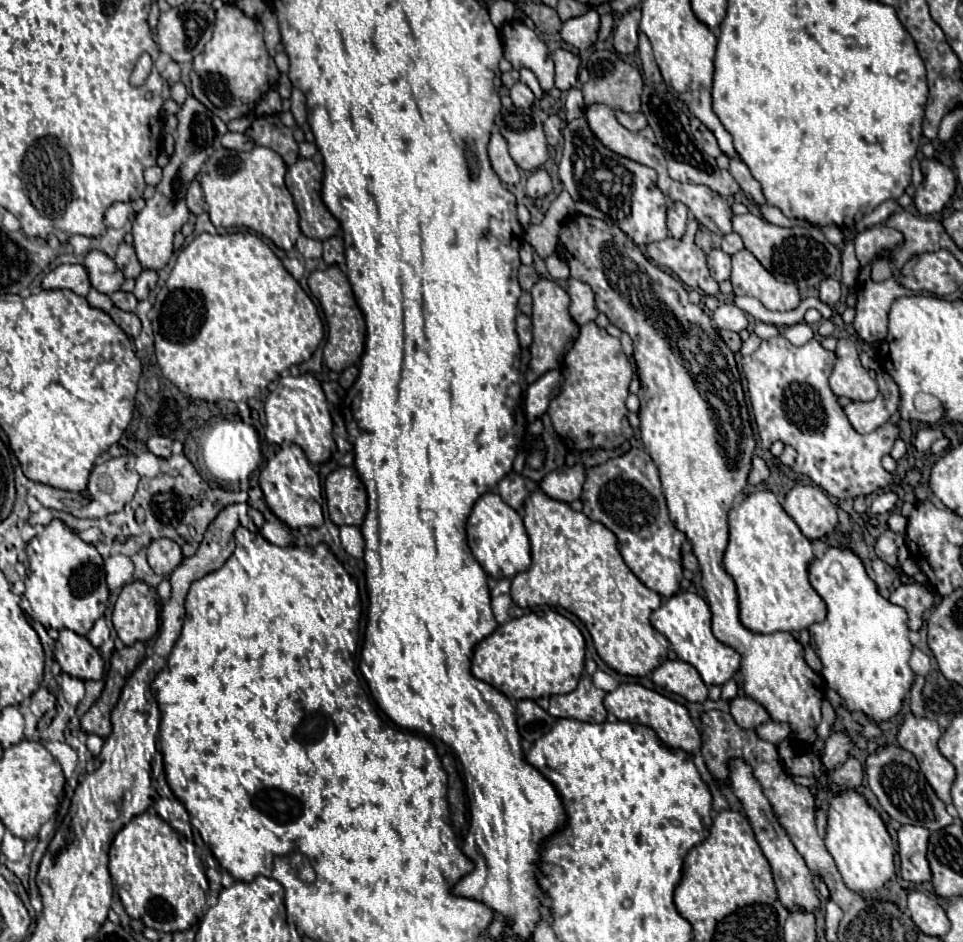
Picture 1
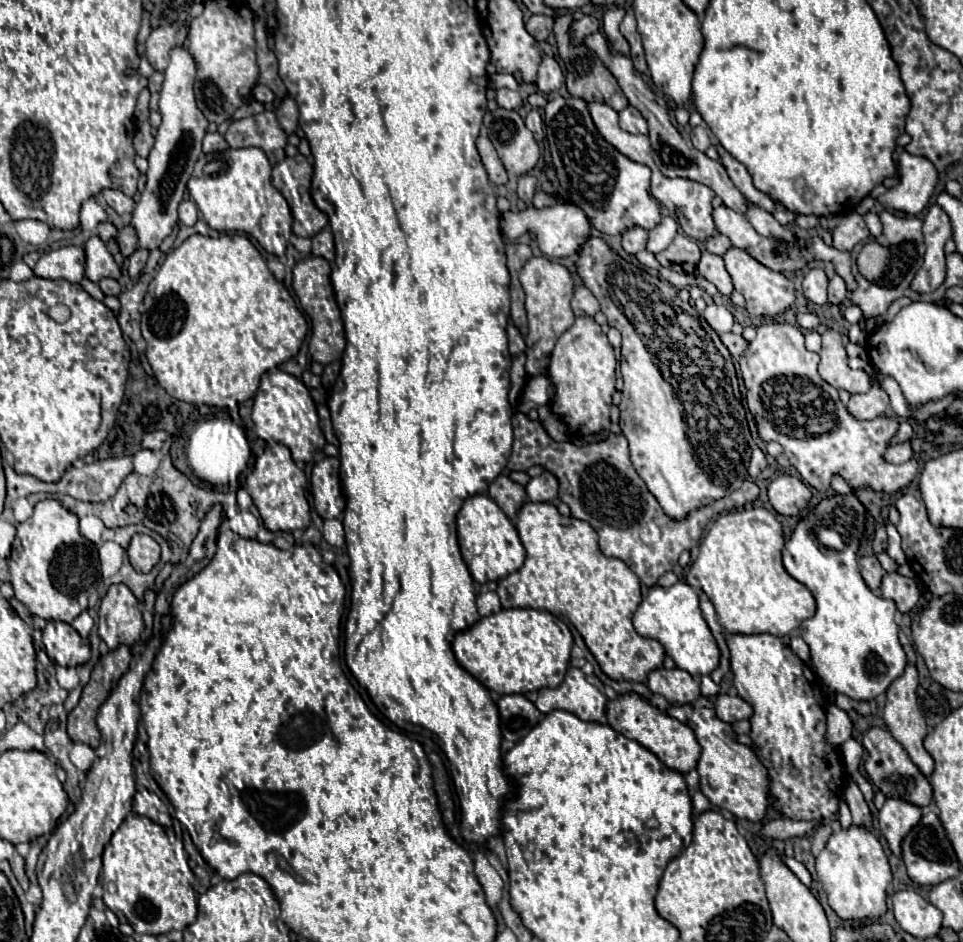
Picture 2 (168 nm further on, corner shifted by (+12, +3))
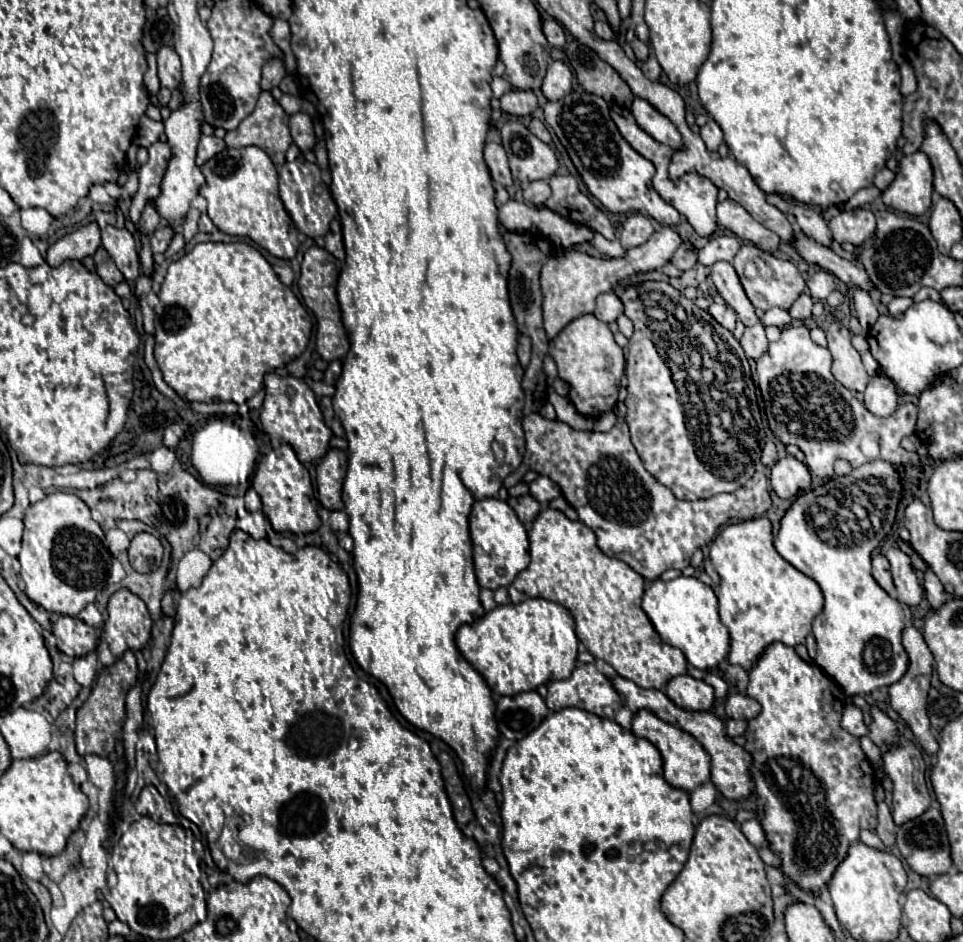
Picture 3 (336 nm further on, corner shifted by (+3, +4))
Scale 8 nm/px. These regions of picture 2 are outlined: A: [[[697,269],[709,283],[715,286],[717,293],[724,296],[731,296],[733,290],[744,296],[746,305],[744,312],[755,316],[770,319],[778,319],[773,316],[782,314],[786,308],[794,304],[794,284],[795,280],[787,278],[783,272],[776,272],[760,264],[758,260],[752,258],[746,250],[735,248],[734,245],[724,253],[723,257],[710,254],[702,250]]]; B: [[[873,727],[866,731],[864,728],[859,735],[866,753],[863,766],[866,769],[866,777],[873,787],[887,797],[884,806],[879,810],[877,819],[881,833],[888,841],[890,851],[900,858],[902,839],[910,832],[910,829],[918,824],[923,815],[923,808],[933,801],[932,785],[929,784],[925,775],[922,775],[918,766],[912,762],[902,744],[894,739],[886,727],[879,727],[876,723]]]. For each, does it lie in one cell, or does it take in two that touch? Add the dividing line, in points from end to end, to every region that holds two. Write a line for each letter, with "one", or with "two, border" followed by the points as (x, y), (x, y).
A: two, border (723, 257), (725, 270), (730, 276), (735, 289)
B: two, border (887, 797), (903, 798), (916, 803), (922, 808)

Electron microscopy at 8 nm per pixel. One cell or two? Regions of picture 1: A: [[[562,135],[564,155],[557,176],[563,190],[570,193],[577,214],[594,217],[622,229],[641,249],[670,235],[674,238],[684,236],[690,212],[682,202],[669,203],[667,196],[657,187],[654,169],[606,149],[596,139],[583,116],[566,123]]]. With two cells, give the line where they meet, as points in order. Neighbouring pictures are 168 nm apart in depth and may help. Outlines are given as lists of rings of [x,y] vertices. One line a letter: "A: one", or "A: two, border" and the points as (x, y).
A: two, border (668, 202), (666, 206), (666, 227), (670, 234)

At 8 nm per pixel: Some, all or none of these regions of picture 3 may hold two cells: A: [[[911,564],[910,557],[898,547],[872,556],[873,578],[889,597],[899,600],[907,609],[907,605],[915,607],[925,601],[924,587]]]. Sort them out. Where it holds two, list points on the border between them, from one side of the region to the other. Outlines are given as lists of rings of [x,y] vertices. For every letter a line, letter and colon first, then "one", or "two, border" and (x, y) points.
A: two, border (884, 554), (889, 563), (891, 580), (898, 599)

